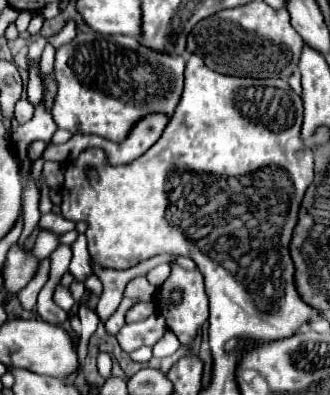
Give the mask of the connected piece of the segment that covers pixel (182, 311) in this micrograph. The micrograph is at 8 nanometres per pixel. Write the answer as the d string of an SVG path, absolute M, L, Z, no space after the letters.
M173 265L171 277L167 279L167 283L163 283L159 291L159 301L163 301L167 297L167 289L173 287L183 289L183 303L167 311L167 327L179 337L181 343L189 343L195 337L197 329L209 317L203 275L199 269L187 271L181 265Z

